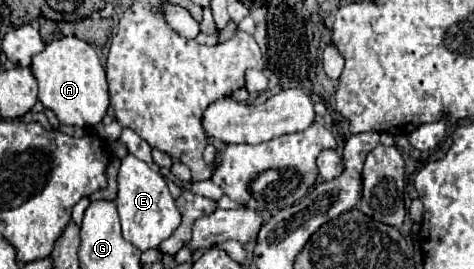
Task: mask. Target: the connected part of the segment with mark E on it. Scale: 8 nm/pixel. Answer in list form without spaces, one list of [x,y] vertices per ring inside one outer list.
[[[128,154],[122,158],[122,166],[118,170],[118,198],[116,198],[120,222],[124,228],[124,238],[132,242],[138,250],[158,248],[162,240],[172,236],[172,232],[180,226],[180,212],[170,196],[170,190],[160,172],[154,172],[146,162]]]

